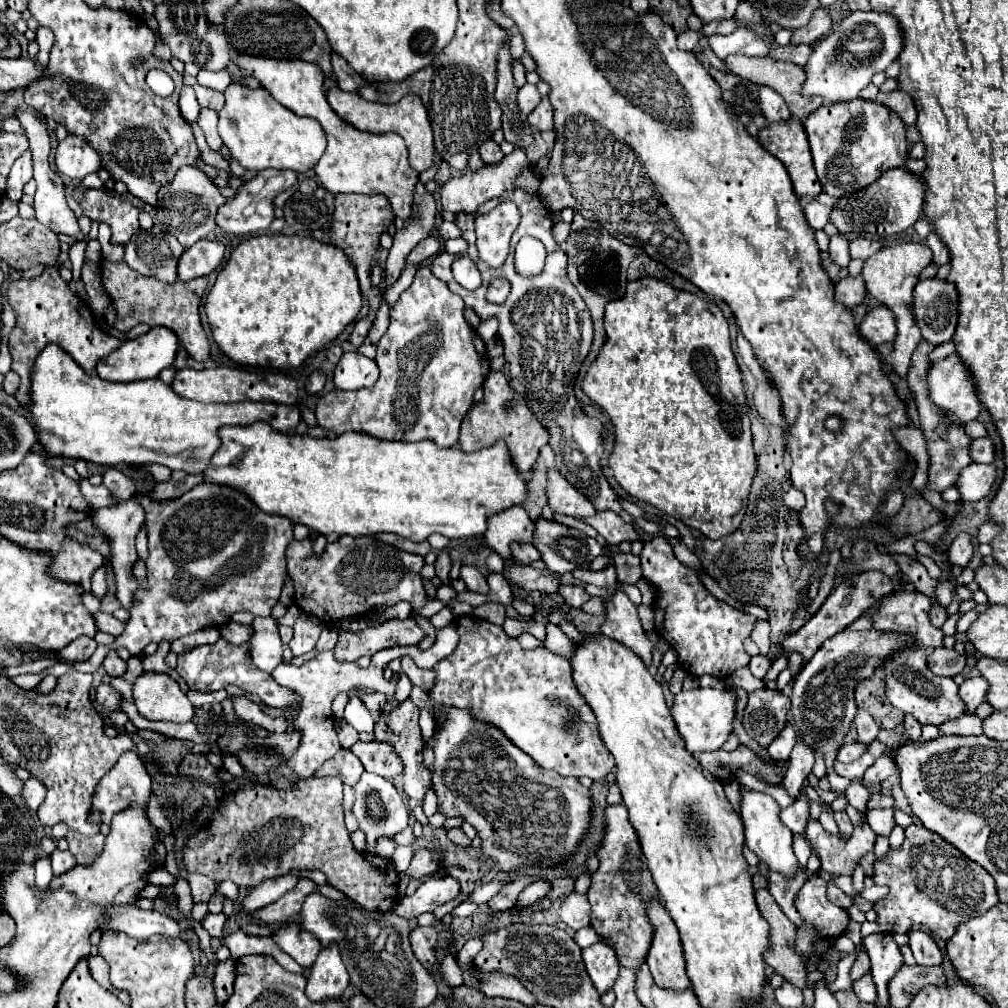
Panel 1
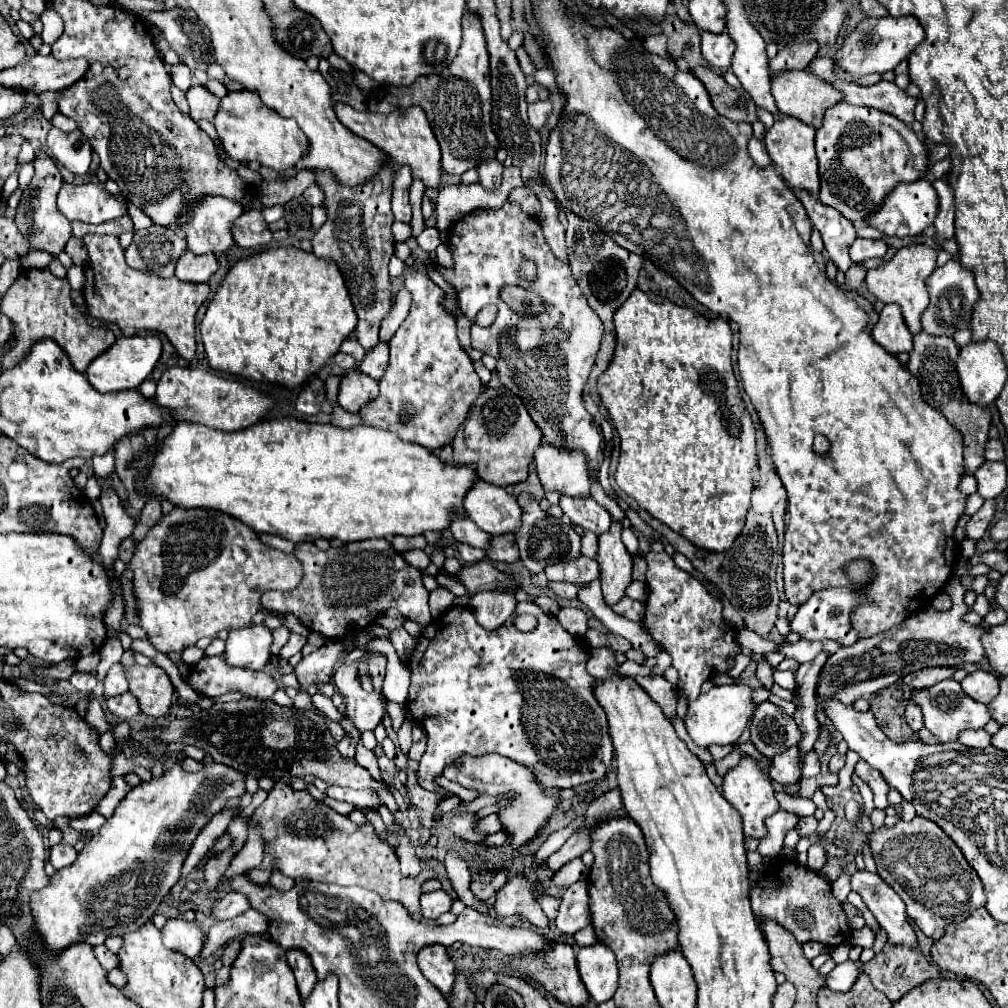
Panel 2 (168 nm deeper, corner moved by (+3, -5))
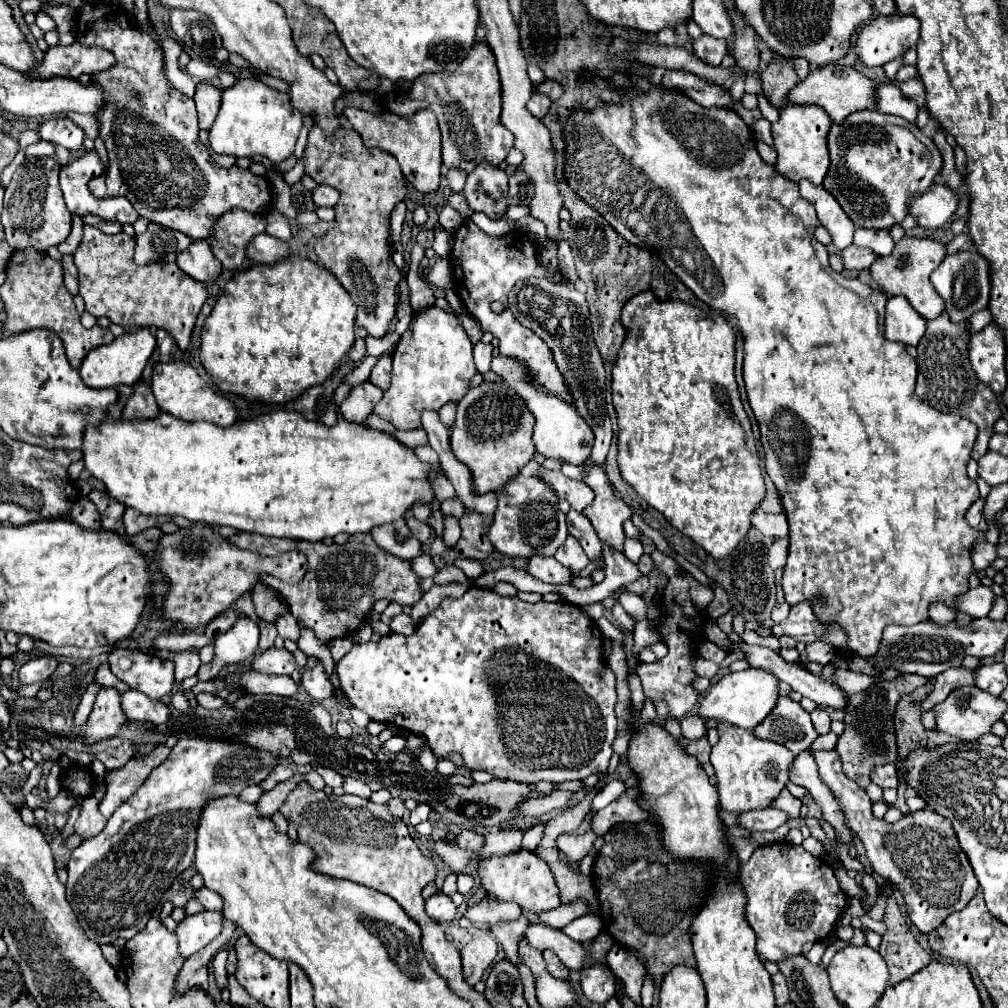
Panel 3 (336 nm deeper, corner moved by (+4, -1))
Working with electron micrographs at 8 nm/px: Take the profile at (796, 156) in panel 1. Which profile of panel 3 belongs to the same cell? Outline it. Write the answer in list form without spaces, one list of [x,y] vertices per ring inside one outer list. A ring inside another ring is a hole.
[[[787,104],[781,108],[781,118],[773,124],[773,140],[777,150],[777,172],[785,178],[799,182],[801,178],[813,180],[813,184],[821,184],[827,170],[829,170],[829,148],[827,148],[827,134],[833,126],[833,120],[825,114],[821,106],[815,104]]]

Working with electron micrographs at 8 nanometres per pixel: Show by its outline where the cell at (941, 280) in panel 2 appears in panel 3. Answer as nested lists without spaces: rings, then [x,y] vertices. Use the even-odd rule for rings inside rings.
[[[965,250],[957,254],[949,254],[943,264],[931,274],[931,282],[939,296],[945,300],[945,312],[949,312],[951,320],[969,320],[975,312],[987,308],[991,282],[989,282],[989,262],[975,250]]]

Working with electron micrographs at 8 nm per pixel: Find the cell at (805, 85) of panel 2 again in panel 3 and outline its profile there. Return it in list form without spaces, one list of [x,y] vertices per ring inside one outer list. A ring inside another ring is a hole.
[[[829,64],[821,66],[809,72],[809,76],[799,82],[789,92],[789,102],[797,104],[817,104],[821,106],[835,124],[841,124],[849,114],[861,112],[861,110],[875,110],[875,82],[865,78],[859,70],[841,66],[841,64]]]

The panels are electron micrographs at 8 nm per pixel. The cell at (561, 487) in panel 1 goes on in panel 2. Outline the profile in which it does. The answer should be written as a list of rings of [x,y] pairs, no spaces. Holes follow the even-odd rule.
[[[542,444],[534,454],[534,462],[544,490],[554,490],[574,500],[590,498],[590,478],[582,452],[562,452]]]

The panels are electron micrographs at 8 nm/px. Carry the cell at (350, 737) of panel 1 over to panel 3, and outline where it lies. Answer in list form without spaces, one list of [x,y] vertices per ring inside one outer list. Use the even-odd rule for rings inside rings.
[[[271,646],[269,650],[255,656],[251,668],[267,674],[289,674],[293,670],[293,654],[285,648]]]

